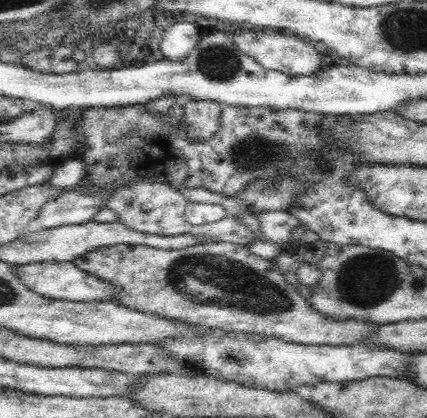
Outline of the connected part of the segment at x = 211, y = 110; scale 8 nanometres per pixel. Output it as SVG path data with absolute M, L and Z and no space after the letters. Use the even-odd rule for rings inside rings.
M185 98L184 121L188 123L188 135L191 140L208 140L216 134L218 119L223 105L210 99L196 100Z

